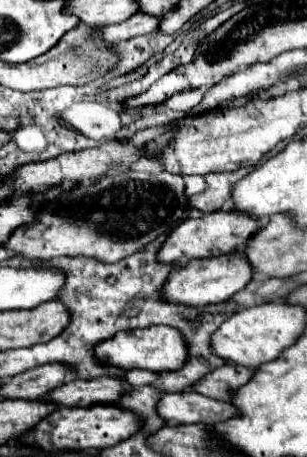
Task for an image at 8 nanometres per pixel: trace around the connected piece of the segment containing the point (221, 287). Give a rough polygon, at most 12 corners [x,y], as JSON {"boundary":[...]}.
{"boundary":[[232,255],[188,261],[160,289],[166,303],[222,303],[252,279]]}

